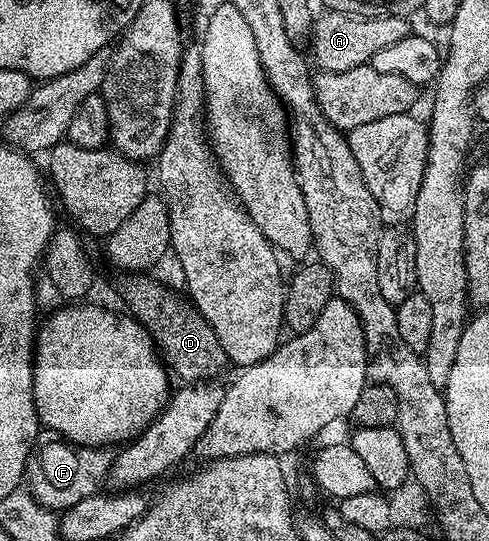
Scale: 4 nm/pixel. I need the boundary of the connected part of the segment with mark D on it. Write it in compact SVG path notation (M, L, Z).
M125 274L122 277L117 284L122 302L130 308L126 309L133 319L139 321L153 337L172 375L176 379L178 376L181 382L209 382L217 378L221 367L227 364L223 346L219 344L215 330L211 330L192 303L184 295L176 296L171 289L152 280L149 274Z

